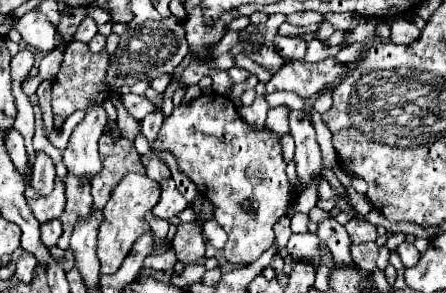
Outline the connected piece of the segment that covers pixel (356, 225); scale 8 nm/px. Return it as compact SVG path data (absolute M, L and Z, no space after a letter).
M351 219L345 225L349 237L353 243L365 243L365 241L375 241L377 233L375 233L375 225L367 223L365 219Z

